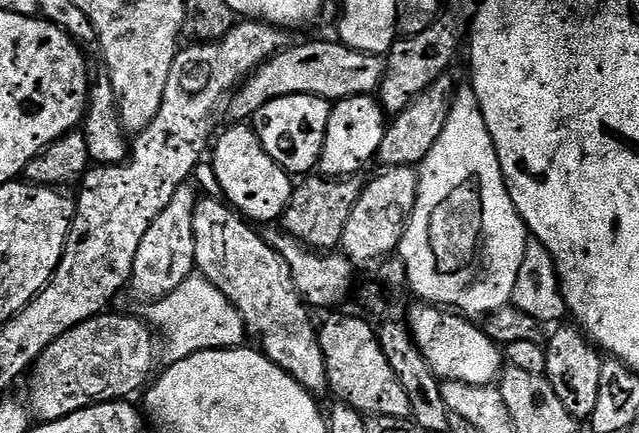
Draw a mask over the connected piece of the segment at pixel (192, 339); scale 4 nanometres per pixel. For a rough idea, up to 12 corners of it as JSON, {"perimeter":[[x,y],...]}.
{"perimeter":[[202,274],[148,303],[168,365],[244,343],[241,314]]}

